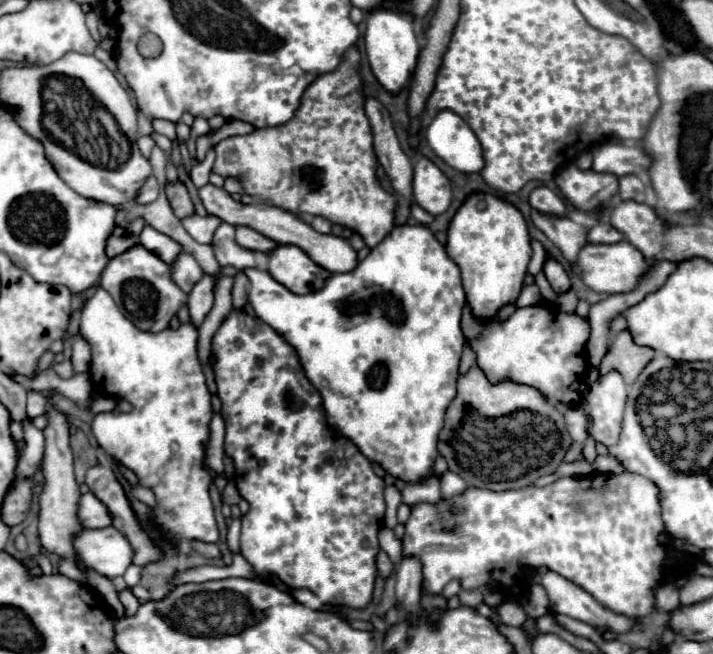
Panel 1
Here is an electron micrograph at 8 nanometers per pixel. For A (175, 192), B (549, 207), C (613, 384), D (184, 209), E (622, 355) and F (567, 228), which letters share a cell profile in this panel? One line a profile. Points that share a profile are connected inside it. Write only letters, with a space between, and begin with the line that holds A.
A D
B
C
E
F

